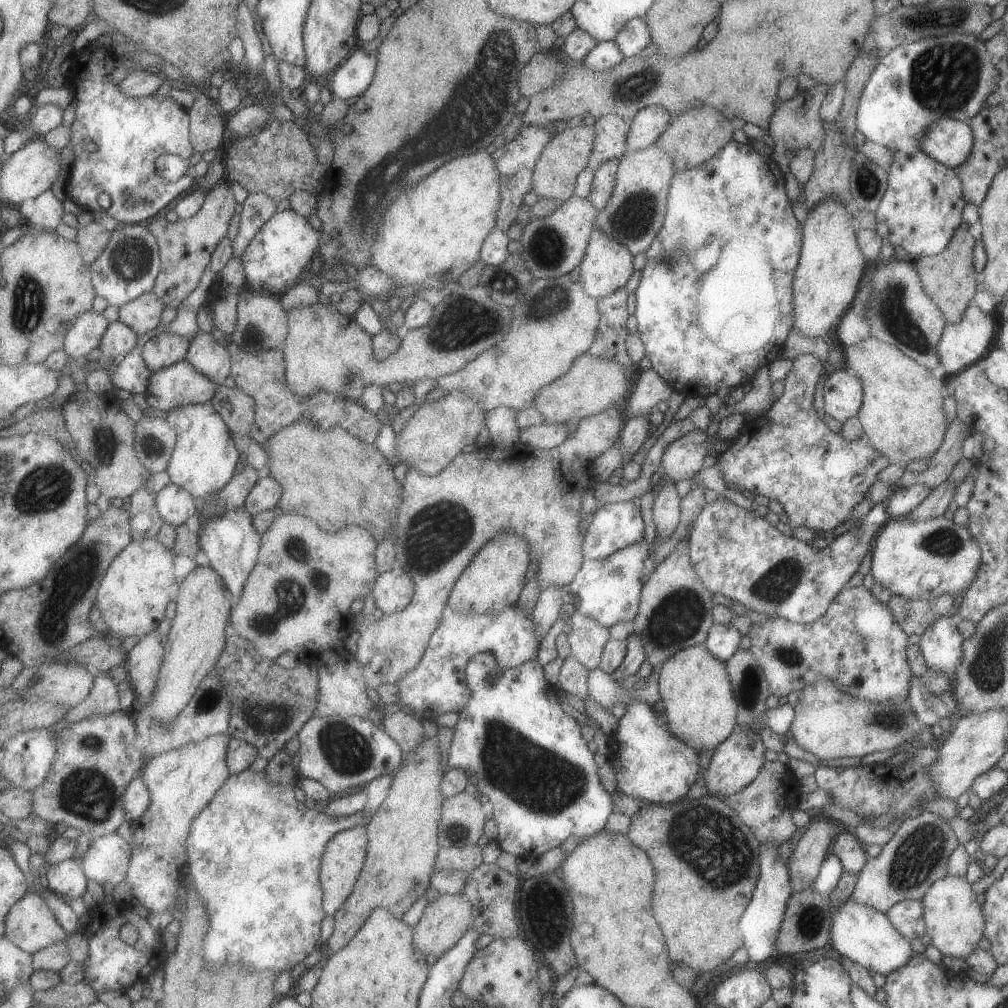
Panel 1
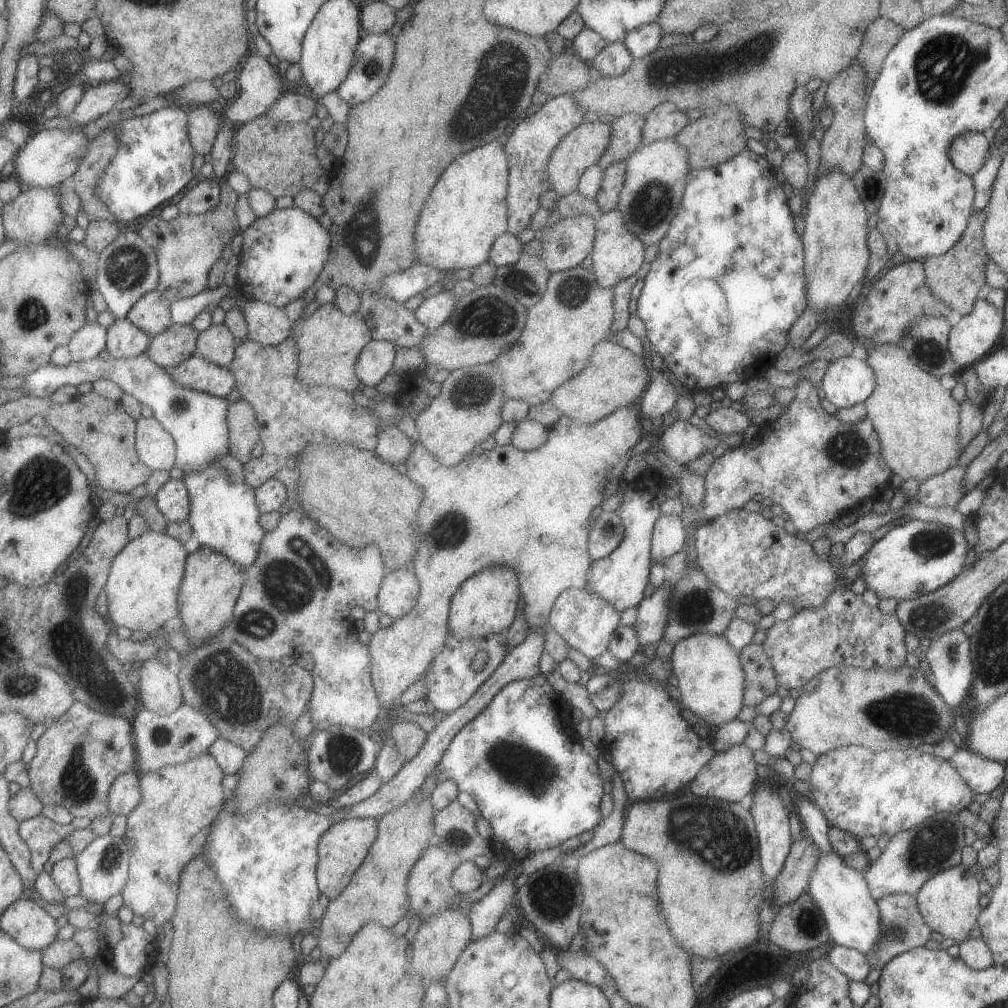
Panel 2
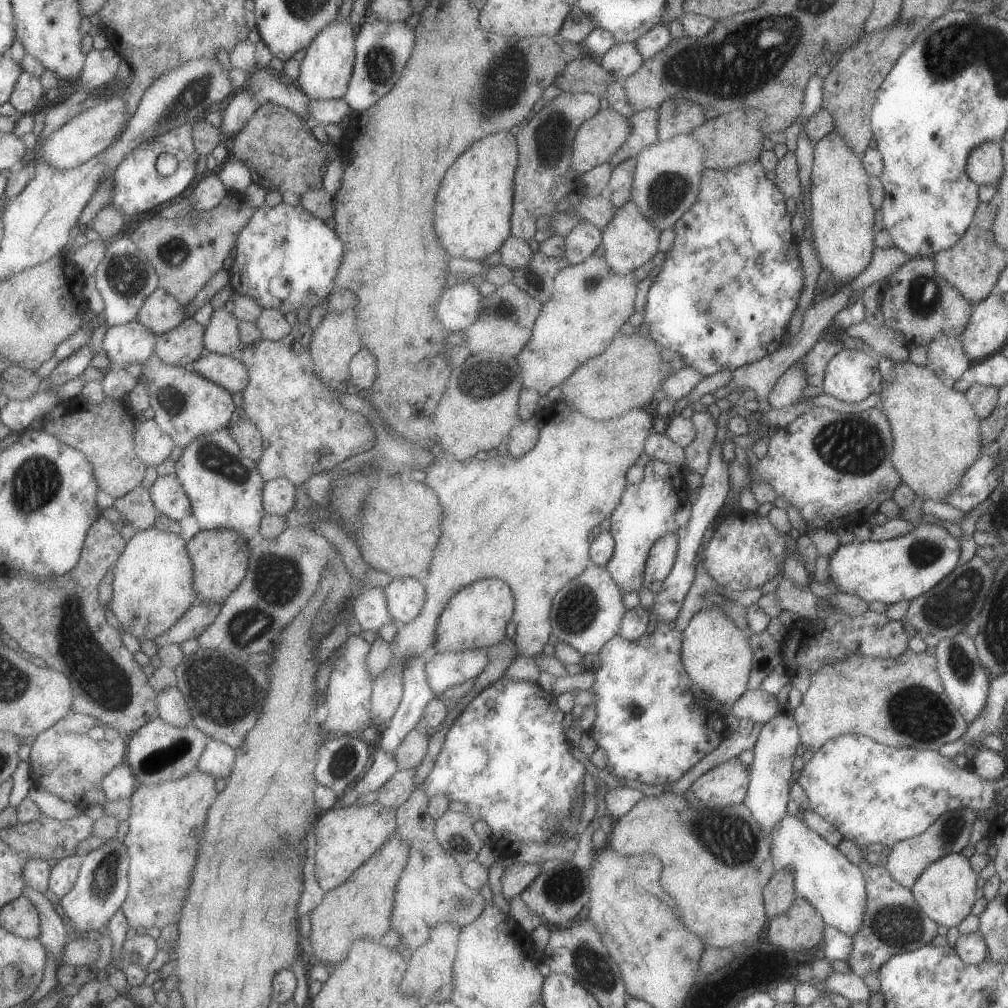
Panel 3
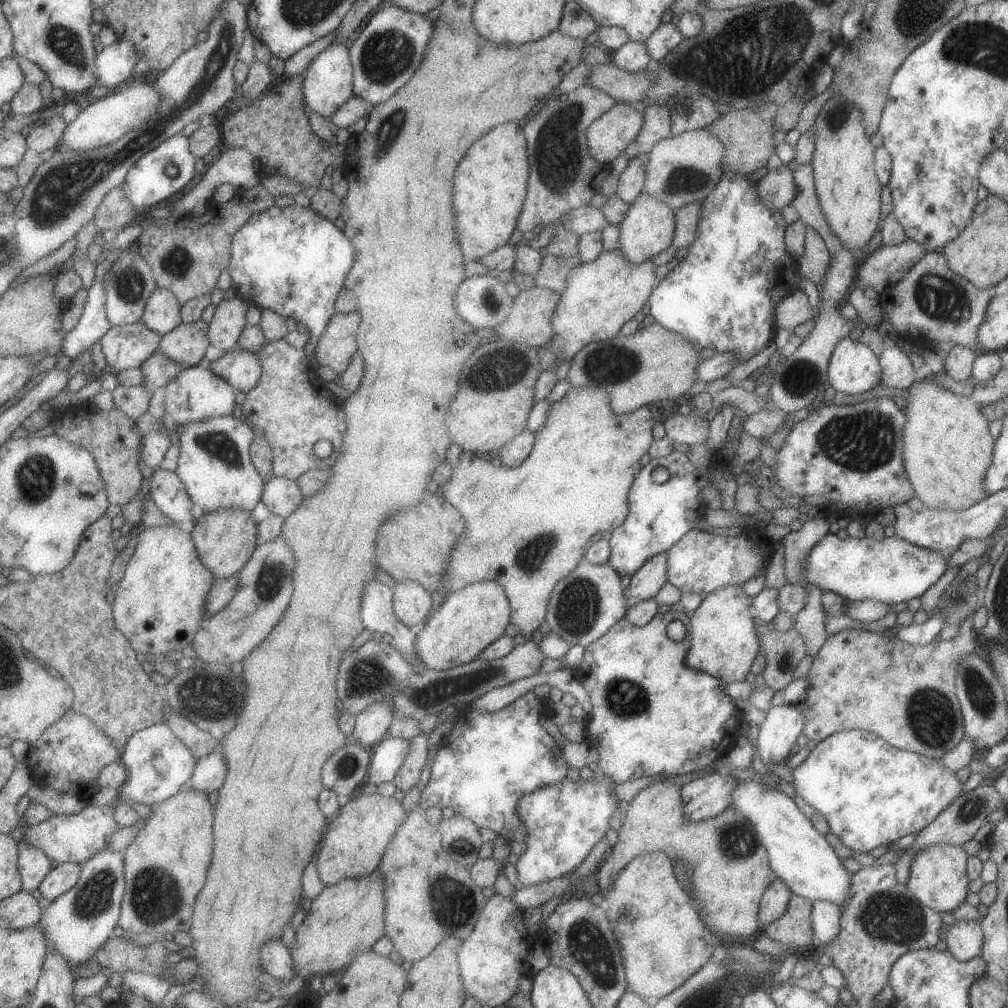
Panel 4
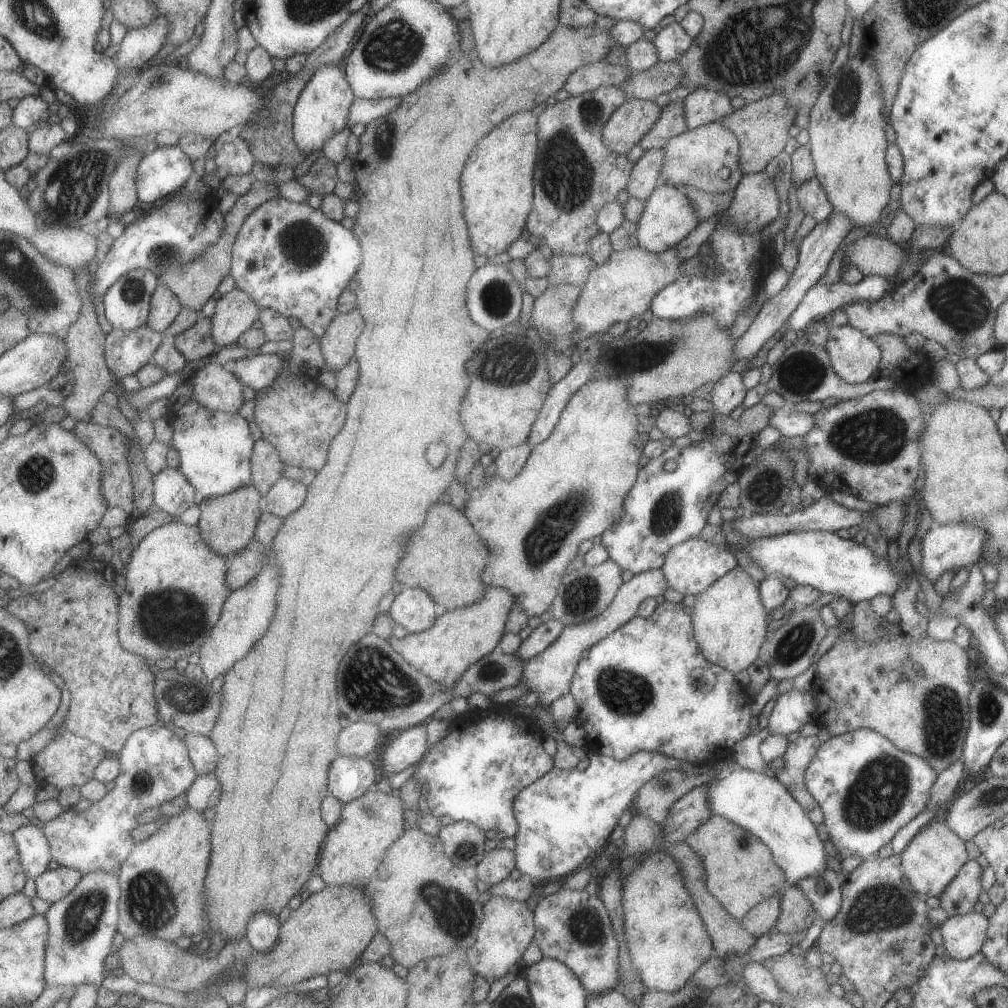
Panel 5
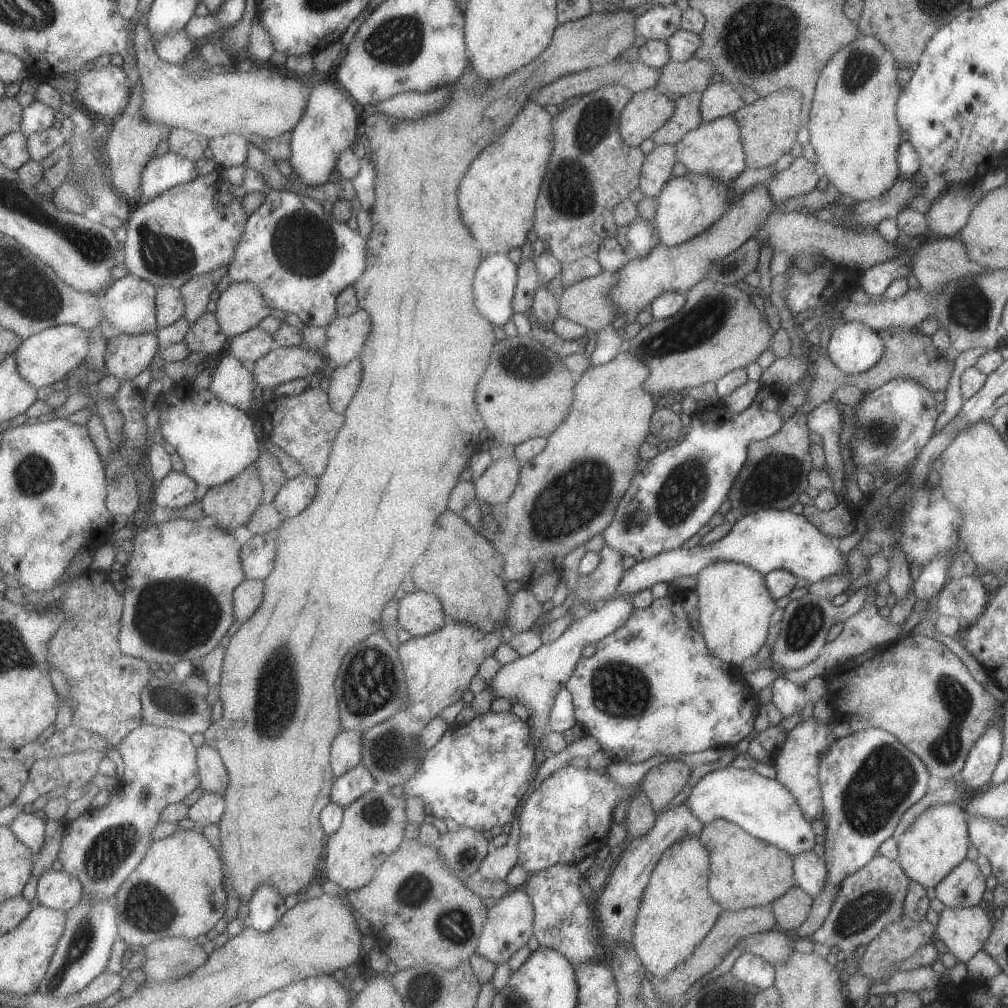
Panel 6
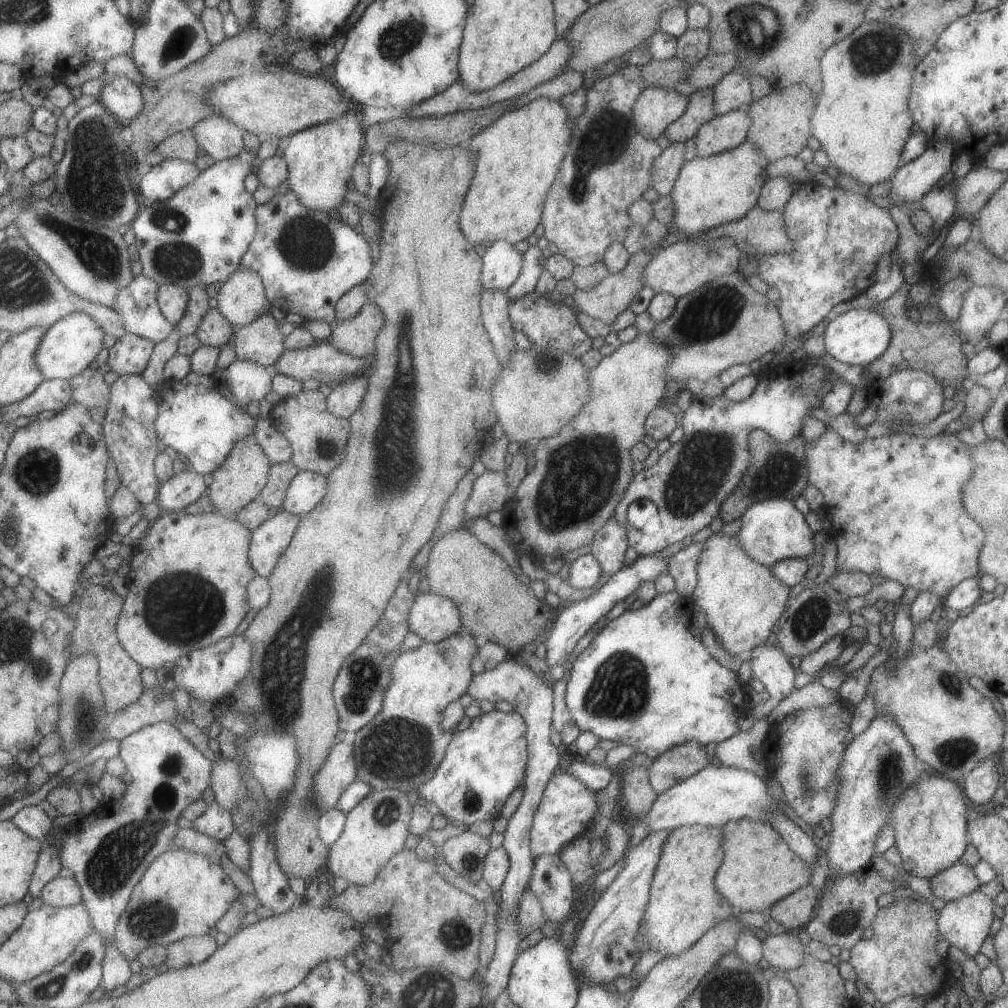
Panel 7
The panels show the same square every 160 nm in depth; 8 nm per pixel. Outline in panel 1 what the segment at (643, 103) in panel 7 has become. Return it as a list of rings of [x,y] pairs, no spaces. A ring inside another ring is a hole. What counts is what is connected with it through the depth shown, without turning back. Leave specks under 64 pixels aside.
[[[577,125],[557,133],[543,150],[534,172],[534,190],[540,199],[568,201],[574,194],[576,176],[588,166],[595,144],[595,132],[591,125]]]

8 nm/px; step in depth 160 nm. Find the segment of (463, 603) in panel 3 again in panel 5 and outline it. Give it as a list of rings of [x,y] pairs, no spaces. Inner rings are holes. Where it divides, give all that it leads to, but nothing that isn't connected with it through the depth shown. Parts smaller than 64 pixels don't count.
[[[488,586],[485,598],[478,603],[442,611],[439,620],[430,629],[420,633],[410,633],[402,639],[393,636],[388,641],[411,666],[444,687],[453,687],[473,664],[500,646],[508,632],[506,624],[515,602],[517,602],[516,597],[510,590]]]

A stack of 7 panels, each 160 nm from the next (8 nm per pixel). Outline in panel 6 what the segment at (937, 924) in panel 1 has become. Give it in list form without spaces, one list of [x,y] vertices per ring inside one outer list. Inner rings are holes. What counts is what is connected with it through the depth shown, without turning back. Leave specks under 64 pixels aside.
[[[953,802],[928,806],[915,817],[896,841],[898,863],[909,880],[915,880],[924,889],[934,888],[966,857],[970,845],[966,817],[964,810]]]

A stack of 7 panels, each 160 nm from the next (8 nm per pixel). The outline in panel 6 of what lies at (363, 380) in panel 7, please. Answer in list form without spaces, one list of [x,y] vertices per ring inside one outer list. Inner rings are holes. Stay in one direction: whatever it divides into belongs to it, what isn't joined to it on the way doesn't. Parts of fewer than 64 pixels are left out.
[[[360,357],[353,359],[347,366],[333,367],[329,372],[329,394],[332,408],[345,414],[353,398],[358,393],[364,368]]]

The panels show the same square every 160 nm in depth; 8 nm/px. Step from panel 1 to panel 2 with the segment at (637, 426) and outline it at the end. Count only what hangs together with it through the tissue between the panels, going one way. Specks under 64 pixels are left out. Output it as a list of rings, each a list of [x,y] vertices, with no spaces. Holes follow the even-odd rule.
[[[650,364],[647,365],[647,369],[650,379],[648,387],[641,396],[640,416],[653,420],[653,418],[661,417],[665,412],[669,412],[674,407],[678,396],[663,371],[655,370]]]

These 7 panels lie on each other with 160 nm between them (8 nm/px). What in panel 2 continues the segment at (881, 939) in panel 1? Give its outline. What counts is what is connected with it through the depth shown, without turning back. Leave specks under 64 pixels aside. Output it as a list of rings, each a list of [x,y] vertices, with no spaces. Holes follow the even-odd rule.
[[[832,850],[820,852],[810,872],[806,892],[823,915],[829,941],[835,945],[852,948],[868,955],[876,947],[880,935],[879,911],[874,898],[868,891],[865,871],[853,870]]]

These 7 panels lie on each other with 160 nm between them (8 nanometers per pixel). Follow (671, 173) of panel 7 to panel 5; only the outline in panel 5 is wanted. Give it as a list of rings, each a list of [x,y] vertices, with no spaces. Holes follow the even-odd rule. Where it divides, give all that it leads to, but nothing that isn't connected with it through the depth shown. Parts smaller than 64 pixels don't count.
[[[649,149],[634,162],[628,186],[625,188],[629,196],[646,201],[653,189],[662,183],[660,178],[662,156],[662,149]]]

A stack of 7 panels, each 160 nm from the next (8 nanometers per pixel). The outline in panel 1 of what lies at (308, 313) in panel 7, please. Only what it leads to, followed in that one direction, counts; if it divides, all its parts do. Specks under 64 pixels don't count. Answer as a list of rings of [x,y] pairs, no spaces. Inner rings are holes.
[[[290,208],[276,212],[275,216],[259,230],[243,255],[242,264],[245,270],[245,286],[261,296],[278,296],[281,298],[287,291],[299,283],[299,278],[310,269],[311,260],[320,248],[319,231],[297,210]]]

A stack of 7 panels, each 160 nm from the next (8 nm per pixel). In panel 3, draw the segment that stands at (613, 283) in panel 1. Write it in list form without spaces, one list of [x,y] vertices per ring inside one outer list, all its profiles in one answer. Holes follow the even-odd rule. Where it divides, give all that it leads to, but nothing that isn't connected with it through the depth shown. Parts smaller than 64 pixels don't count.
[[[631,199],[614,212],[614,217],[601,232],[603,232],[601,242],[603,256],[613,273],[624,275],[634,272],[638,266],[650,261],[658,251],[660,237],[658,228],[641,214],[639,207]]]

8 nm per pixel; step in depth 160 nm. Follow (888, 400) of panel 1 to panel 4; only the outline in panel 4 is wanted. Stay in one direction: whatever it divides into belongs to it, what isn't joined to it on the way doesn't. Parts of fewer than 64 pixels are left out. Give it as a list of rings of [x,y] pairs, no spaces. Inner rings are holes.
[[[932,376],[908,386],[902,440],[902,461],[908,481],[922,506],[944,511],[962,511],[986,497],[984,474],[992,461],[994,440],[989,435],[989,419],[970,397],[956,395],[932,382]]]

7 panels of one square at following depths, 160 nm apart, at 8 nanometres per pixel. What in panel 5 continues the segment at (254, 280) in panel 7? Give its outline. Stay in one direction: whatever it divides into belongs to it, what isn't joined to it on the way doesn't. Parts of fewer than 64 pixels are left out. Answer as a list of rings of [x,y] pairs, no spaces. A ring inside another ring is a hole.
[[[235,287],[217,301],[212,333],[219,348],[235,345],[260,320],[262,308],[247,292]]]

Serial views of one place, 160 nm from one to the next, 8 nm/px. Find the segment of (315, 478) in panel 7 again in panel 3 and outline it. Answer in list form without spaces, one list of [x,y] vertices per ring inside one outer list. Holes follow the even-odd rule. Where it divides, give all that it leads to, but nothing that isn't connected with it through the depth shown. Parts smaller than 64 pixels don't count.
[[[288,478],[270,480],[264,486],[264,505],[272,515],[287,516],[296,507],[297,485]]]

